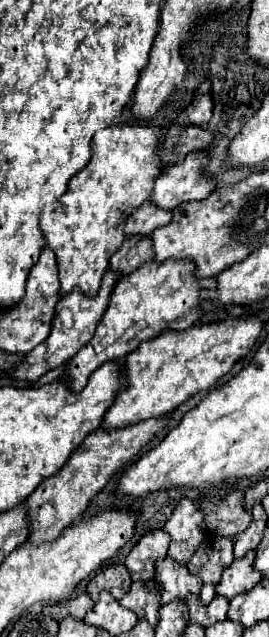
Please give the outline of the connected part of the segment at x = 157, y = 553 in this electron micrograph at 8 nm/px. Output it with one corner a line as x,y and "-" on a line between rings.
155,530
145,534
135,548
129,552
125,566
131,574
133,580
153,580
153,572
155,572
155,562
165,558
167,554
167,546
169,546
169,534
165,534
163,530

